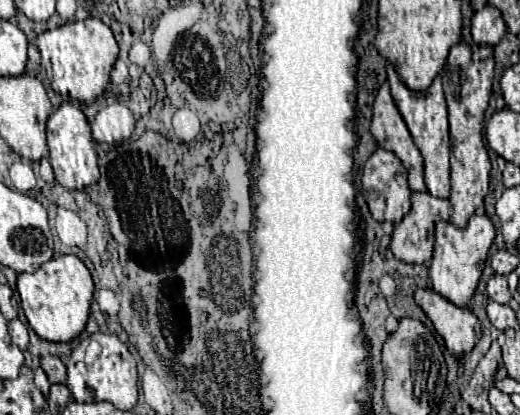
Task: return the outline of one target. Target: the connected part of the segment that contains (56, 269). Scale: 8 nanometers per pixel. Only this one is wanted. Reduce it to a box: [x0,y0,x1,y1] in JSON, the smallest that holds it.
[17,256,95,342]

